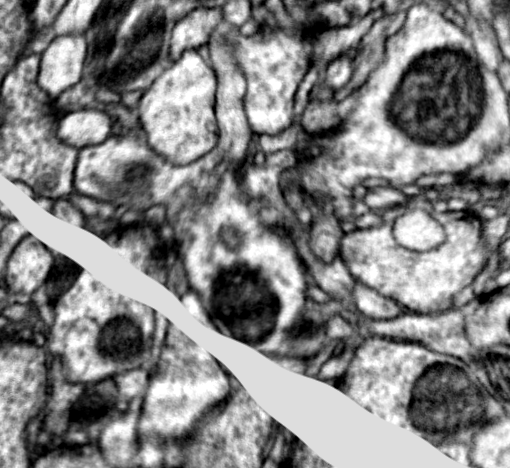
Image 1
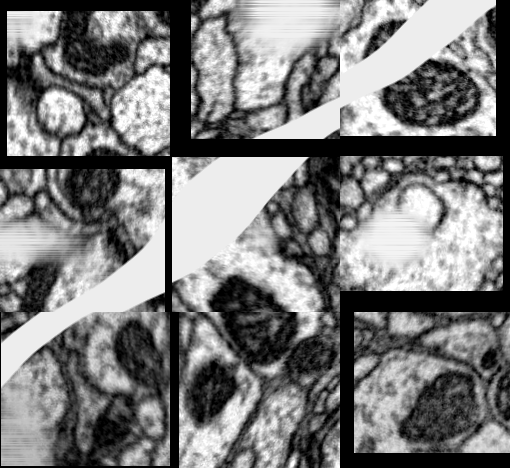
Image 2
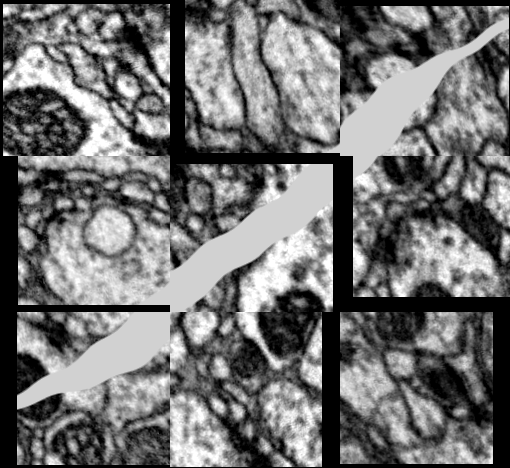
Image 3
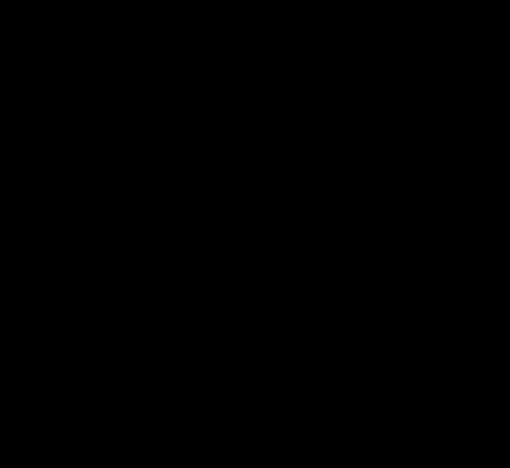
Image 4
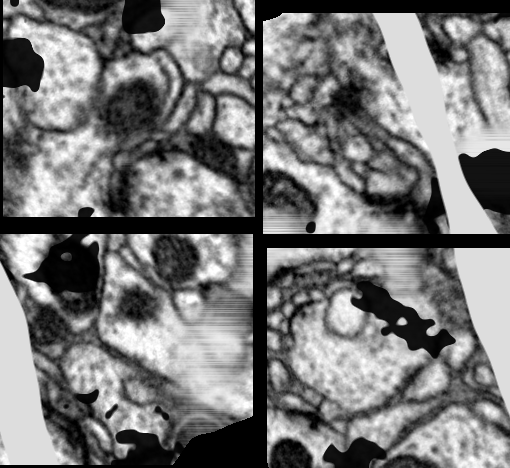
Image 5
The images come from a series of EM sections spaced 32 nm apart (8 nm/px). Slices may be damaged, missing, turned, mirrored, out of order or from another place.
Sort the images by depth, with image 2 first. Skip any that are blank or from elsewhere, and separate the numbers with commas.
2, 5, 3, 1

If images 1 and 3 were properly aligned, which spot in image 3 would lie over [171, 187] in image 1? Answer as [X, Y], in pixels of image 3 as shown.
[376, 188]

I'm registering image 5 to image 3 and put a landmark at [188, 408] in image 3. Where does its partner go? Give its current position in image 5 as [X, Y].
[460, 419]

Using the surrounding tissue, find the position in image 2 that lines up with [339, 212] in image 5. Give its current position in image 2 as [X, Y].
[364, 116]

